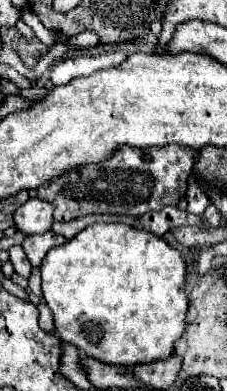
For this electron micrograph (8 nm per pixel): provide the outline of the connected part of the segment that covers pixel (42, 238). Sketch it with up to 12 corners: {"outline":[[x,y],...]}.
{"outline":[[47,231],[29,235],[21,243],[31,265],[39,267],[49,249],[63,245],[65,237]]}

